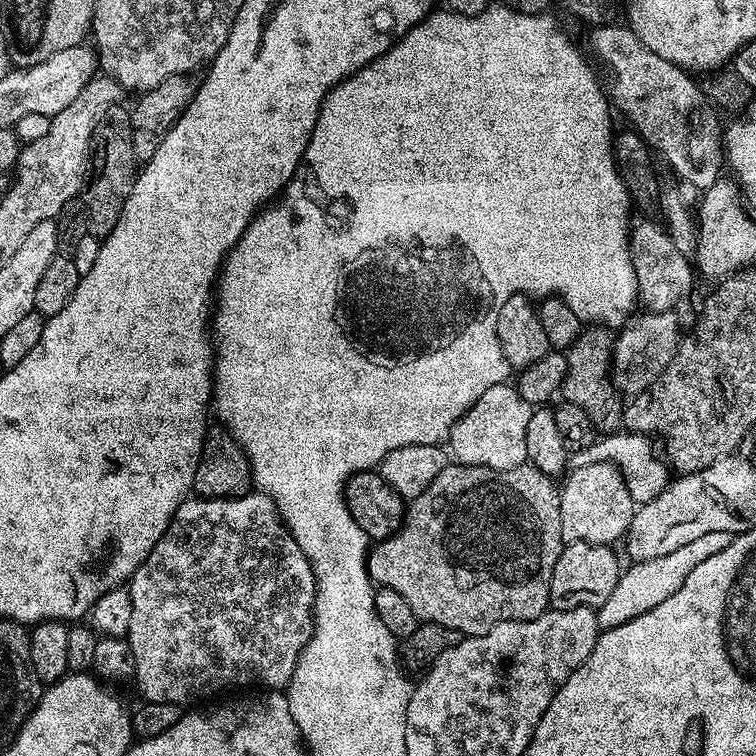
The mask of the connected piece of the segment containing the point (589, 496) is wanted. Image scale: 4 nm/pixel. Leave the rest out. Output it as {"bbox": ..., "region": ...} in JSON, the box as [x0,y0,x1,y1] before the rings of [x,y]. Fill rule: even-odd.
{"bbox":[560,462,634,545],"region":[[[594,462],[581,468],[573,467],[560,488],[562,534],[565,541],[581,540],[587,544],[615,545],[628,531],[634,503],[623,474],[615,464]]]}

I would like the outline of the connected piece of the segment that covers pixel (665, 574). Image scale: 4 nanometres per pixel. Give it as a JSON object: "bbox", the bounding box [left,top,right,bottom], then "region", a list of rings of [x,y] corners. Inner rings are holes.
{"bbox":[595,533,733,629],"region":[[[730,533],[705,534],[702,538],[697,538],[694,542],[689,542],[686,546],[671,551],[670,554],[629,563],[621,571],[618,586],[614,586],[610,598],[606,598],[606,602],[602,602],[602,606],[595,609],[597,625],[601,629],[622,626],[626,622],[646,614],[646,610],[654,610],[654,606],[666,602],[666,598],[670,598],[674,594],[674,590],[678,590],[678,586],[682,586],[682,582],[686,582],[686,576],[699,563],[706,562],[708,558],[714,558],[720,550],[726,550],[732,544],[732,538],[733,535]]]}

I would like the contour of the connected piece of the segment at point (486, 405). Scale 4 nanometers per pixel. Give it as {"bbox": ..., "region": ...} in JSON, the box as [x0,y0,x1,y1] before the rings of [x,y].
{"bbox":[451,382,534,470],"region":[[[505,382],[490,386],[478,402],[452,427],[451,455],[457,464],[482,466],[490,470],[514,470],[526,463],[526,426],[530,423],[534,408],[522,398],[516,386]]]}

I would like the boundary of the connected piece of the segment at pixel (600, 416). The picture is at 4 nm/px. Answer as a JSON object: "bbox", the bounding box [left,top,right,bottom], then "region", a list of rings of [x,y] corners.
{"bbox":[563,326,622,434],"region":[[[588,326],[581,331],[579,338],[566,349],[563,399],[574,406],[582,406],[597,433],[600,434],[615,433],[622,424],[622,403],[620,404],[622,396],[617,385],[609,380],[613,347],[614,340],[609,329],[603,326]]]}

